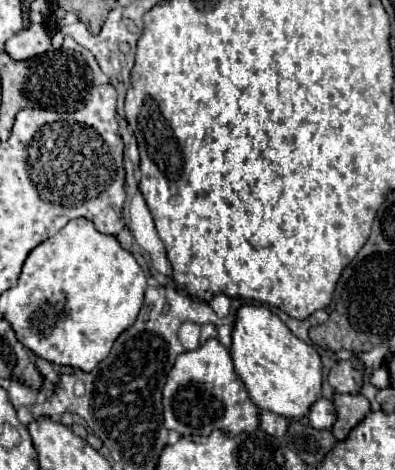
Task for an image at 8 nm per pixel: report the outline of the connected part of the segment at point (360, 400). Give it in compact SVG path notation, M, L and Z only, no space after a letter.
M334 393L332 399L334 407L336 407L336 423L332 425L332 433L336 439L344 439L352 427L356 427L366 413L370 411L370 403L364 395L342 395L342 393Z

